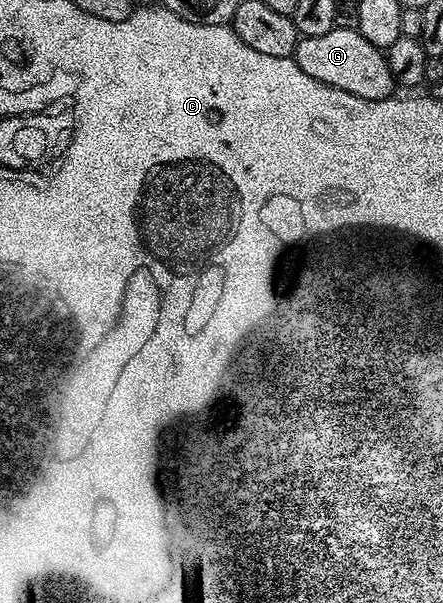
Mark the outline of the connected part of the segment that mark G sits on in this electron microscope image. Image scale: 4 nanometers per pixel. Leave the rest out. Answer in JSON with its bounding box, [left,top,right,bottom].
[292,27,396,100]

